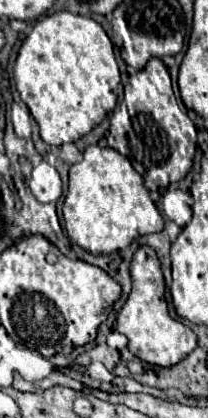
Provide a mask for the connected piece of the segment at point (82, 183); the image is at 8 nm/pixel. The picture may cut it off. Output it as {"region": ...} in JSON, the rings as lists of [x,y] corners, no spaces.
{"region":[[[89,145],[83,151],[83,159],[79,163],[71,165],[71,169],[69,169],[69,191],[67,191],[67,197],[63,203],[63,217],[65,217],[65,231],[67,231],[69,239],[95,255],[97,253],[109,255],[117,249],[125,249],[139,235],[157,233],[163,229],[163,219],[161,219],[157,207],[153,205],[149,191],[143,185],[143,177],[133,169],[129,159],[123,159],[123,155],[119,155],[111,147],[101,149],[97,145]]]}

